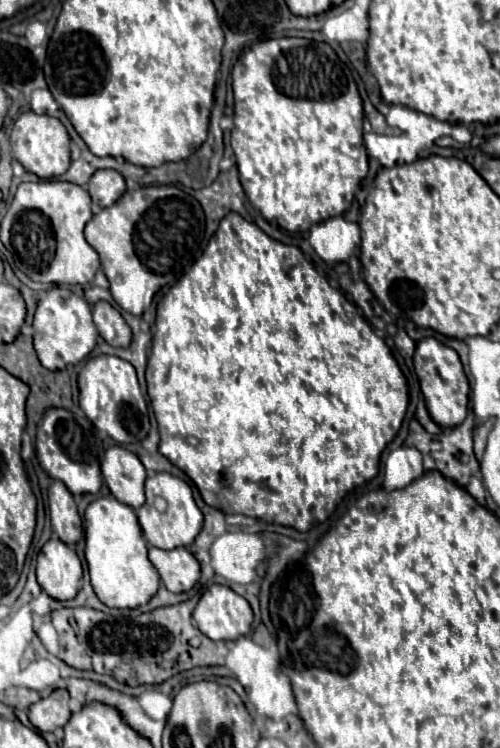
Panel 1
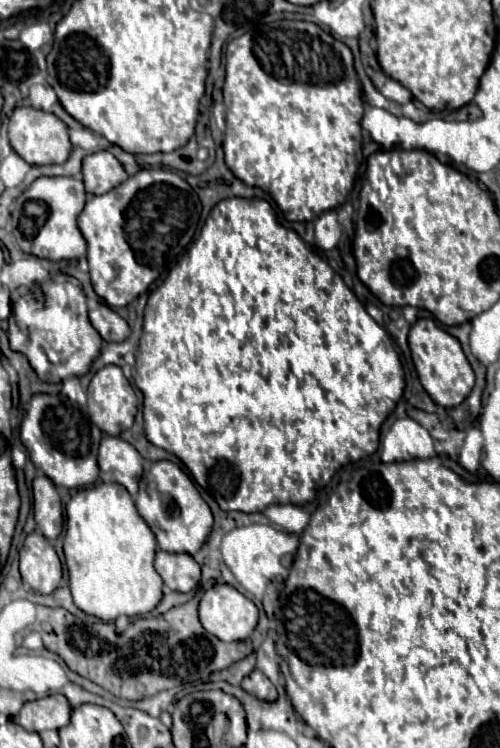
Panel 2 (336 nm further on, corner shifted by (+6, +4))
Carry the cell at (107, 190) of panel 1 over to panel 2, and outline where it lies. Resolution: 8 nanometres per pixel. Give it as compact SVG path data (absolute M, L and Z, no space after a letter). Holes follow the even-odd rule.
M110 152L88 154L82 164L82 174L88 194L110 192L116 184L122 184L128 178L122 164Z

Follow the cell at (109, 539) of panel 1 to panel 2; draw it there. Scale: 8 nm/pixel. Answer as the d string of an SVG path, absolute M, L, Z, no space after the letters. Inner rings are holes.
M100 482L90 488L80 490L66 504L66 538L64 538L64 556L70 576L70 590L74 604L104 622L114 622L118 616L144 616L156 608L162 598L162 578L154 570L154 552L156 538L144 518L138 514L132 496L126 488L112 482Z

